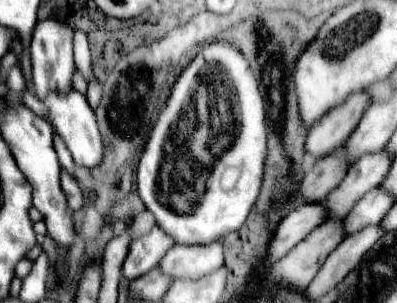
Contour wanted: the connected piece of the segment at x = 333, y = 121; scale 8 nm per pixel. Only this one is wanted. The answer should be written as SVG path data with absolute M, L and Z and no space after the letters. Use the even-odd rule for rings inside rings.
M369 91L351 93L351 97L343 101L343 105L337 105L335 109L327 111L319 121L315 121L307 135L307 153L311 153L313 157L325 157L327 153L333 153L335 149L345 145L347 137L361 121L369 101Z

